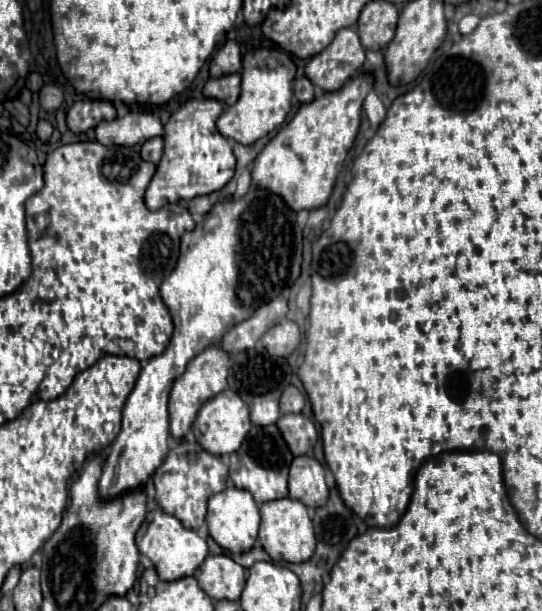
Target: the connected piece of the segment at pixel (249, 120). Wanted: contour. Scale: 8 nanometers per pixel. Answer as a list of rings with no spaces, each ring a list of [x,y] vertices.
[[[259,48],[243,56],[241,70],[241,96],[229,106],[217,120],[217,130],[225,138],[233,138],[241,144],[253,144],[283,124],[291,110],[291,82],[295,76],[295,64],[283,50]]]

